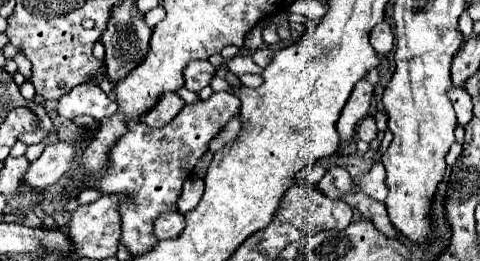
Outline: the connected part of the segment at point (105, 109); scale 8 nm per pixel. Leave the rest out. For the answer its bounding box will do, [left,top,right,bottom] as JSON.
[58,82,116,122]

